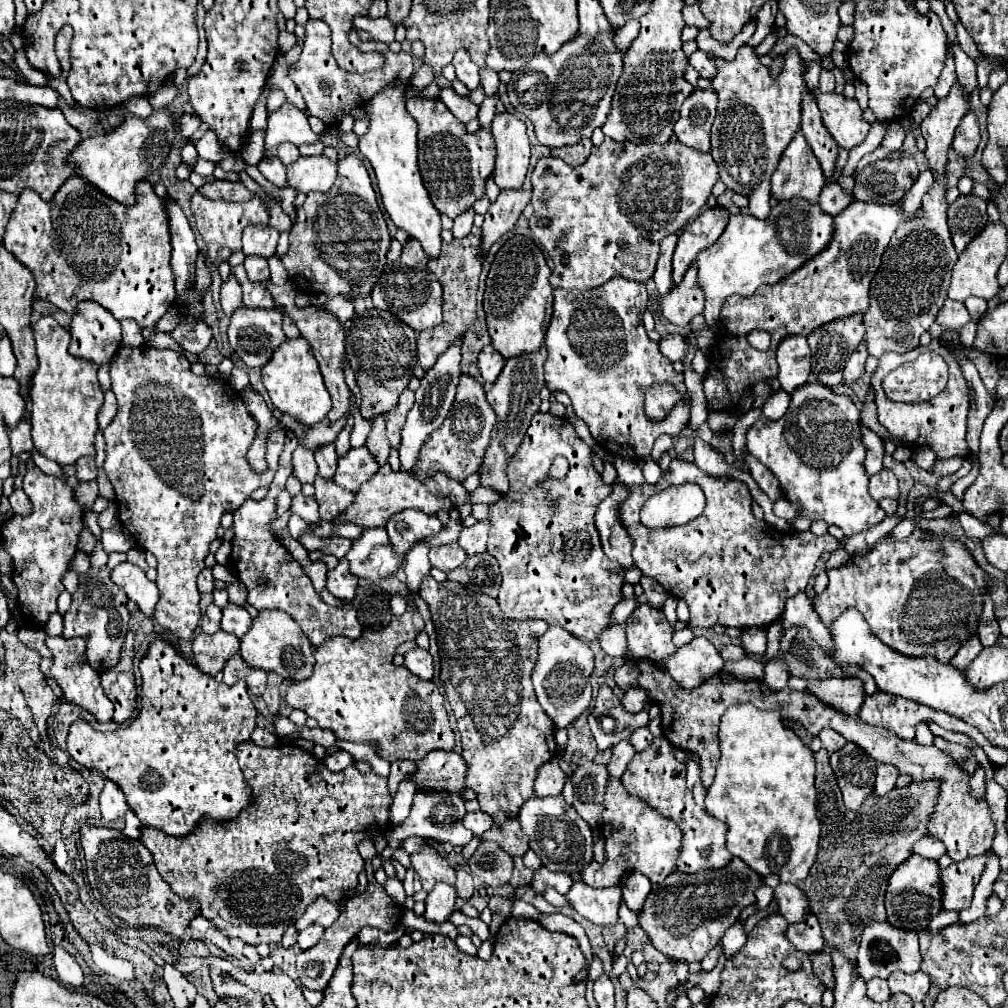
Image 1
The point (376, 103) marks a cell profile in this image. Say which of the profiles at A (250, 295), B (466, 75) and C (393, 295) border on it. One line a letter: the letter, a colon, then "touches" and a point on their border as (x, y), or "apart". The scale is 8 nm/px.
A: apart
B: apart
C: touches (421, 245)

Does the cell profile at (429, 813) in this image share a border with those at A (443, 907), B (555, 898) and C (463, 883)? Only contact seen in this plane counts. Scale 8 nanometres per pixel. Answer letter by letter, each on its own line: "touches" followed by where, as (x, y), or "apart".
A: apart
B: apart
C: apart

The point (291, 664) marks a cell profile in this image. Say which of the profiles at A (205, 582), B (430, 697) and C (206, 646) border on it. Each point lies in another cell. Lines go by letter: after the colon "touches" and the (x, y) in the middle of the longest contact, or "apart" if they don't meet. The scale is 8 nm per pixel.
A: apart
B: touches (312, 668)
C: touches (239, 645)

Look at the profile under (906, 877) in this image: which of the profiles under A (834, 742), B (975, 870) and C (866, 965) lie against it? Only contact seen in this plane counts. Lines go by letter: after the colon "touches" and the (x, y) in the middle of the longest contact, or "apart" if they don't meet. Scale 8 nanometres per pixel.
A: apart
B: touches (940, 890)
C: touches (901, 928)

